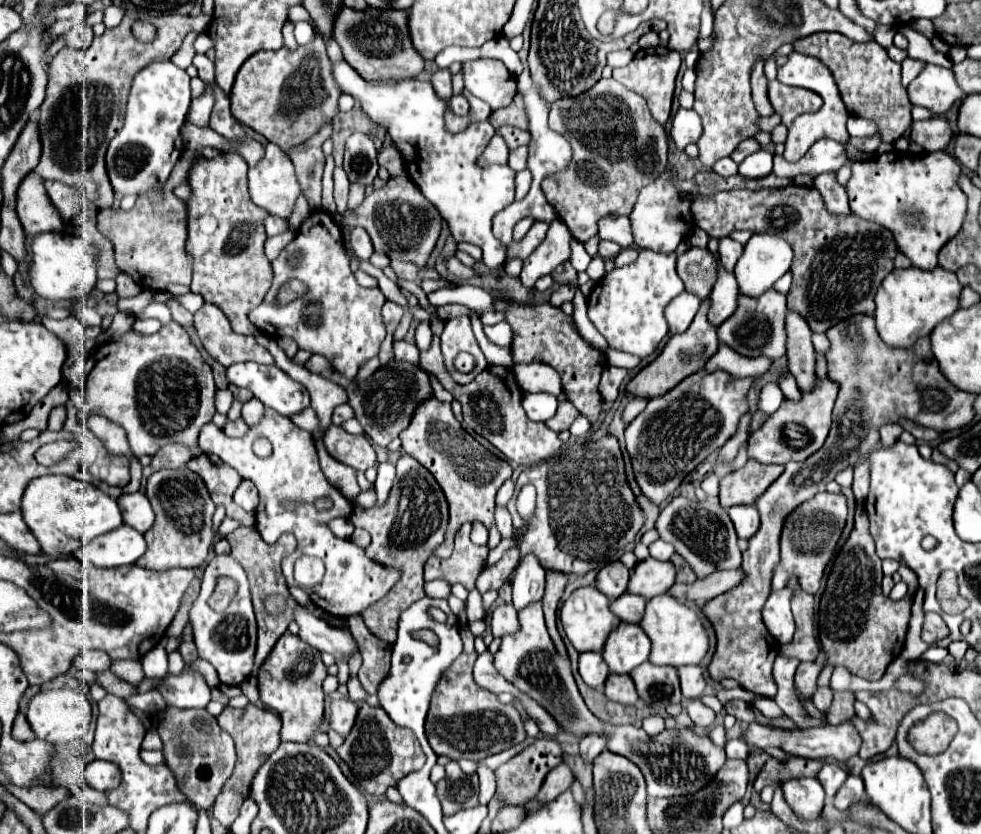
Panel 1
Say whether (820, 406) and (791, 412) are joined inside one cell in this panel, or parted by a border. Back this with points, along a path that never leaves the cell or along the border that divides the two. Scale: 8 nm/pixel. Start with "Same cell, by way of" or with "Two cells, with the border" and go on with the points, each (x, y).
Same cell, by way of (806, 409)

